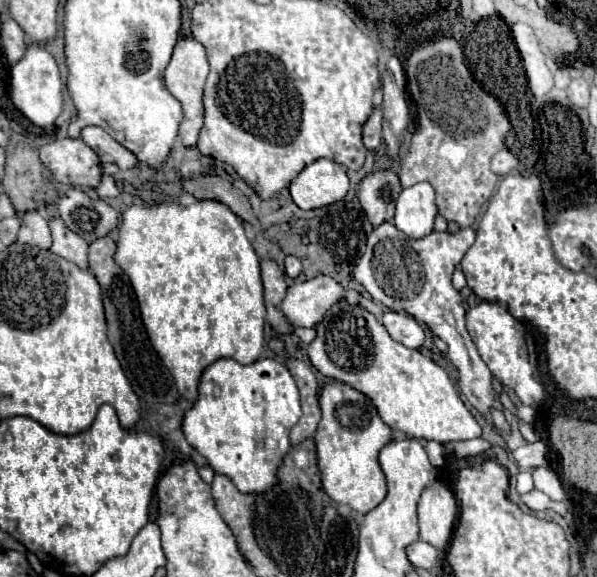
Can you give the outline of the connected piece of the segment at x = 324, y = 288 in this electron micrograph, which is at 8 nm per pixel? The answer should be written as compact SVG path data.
M329 276L297 282L287 288L287 296L281 302L281 314L291 326L313 328L343 294L343 288Z

